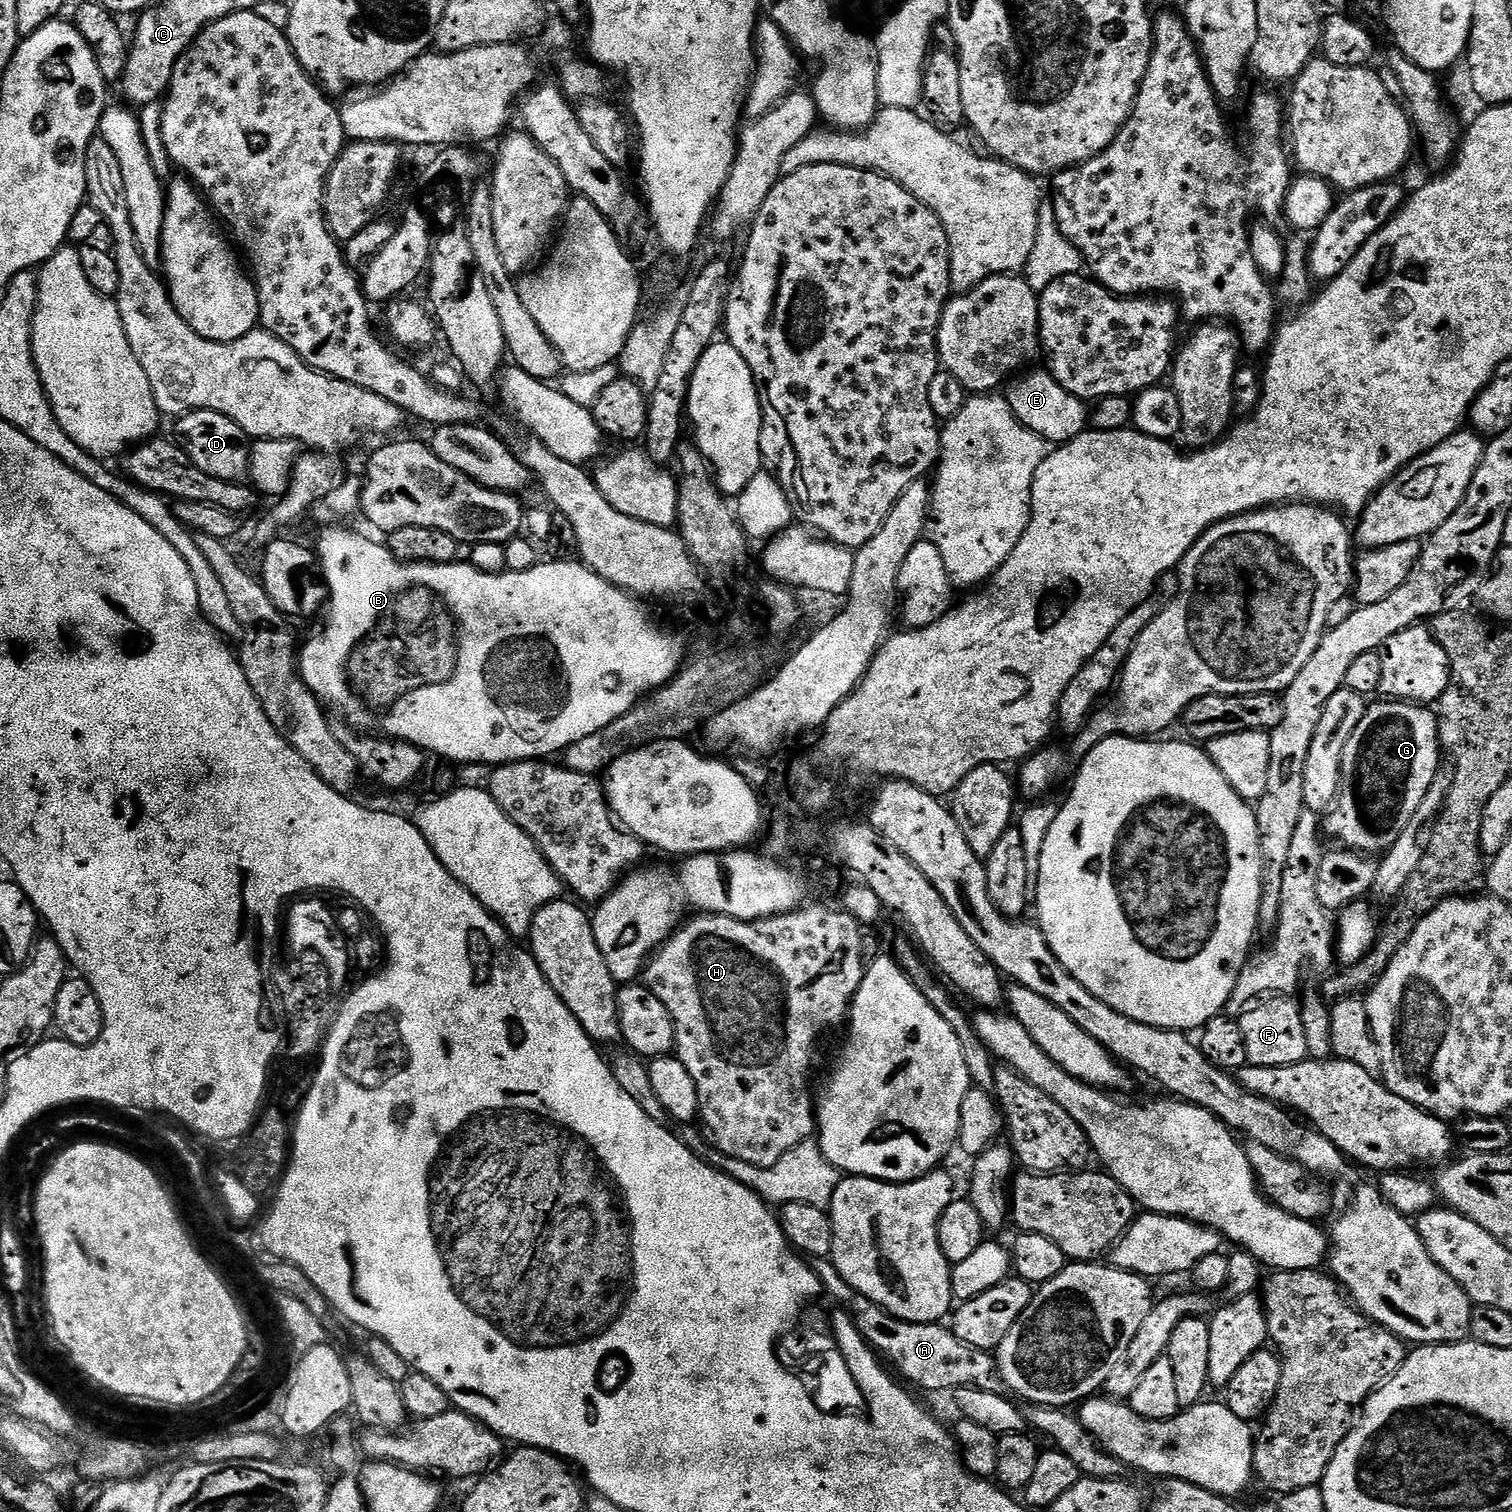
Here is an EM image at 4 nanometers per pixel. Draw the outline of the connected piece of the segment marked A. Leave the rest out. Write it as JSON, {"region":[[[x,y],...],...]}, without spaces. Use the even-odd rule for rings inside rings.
{"region":[[[831,1259],[812,1260],[811,1265],[814,1274],[822,1282],[827,1299],[832,1299],[829,1301],[835,1307],[843,1308],[847,1316],[852,1317],[858,1334],[862,1334],[865,1342],[897,1373],[900,1371],[899,1375],[909,1385],[917,1384],[928,1392],[951,1393],[957,1388],[977,1388],[990,1390],[990,1394],[1005,1394],[1004,1379],[1000,1377],[996,1357],[992,1352],[970,1346],[970,1342],[962,1342],[947,1323],[911,1324],[890,1315],[882,1306],[870,1302],[866,1294],[858,1294],[858,1290],[854,1290],[854,1286],[850,1286],[850,1282],[838,1274]]]}

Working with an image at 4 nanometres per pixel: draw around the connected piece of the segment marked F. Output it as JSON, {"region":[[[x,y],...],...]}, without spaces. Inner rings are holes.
{"region":[[[1269,995],[1244,1009],[1238,1021],[1245,1040],[1246,1060],[1251,1067],[1290,1066],[1308,1059],[1300,1006],[1291,995]]]}

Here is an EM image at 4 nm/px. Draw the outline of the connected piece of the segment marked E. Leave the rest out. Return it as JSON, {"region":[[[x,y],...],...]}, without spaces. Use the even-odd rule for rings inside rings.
{"region":[[[1046,370],[1025,371],[1013,377],[1004,388],[1004,397],[1013,414],[1032,433],[1038,434],[1054,446],[1064,444],[1087,429],[1090,412],[1085,401],[1063,390]]]}

